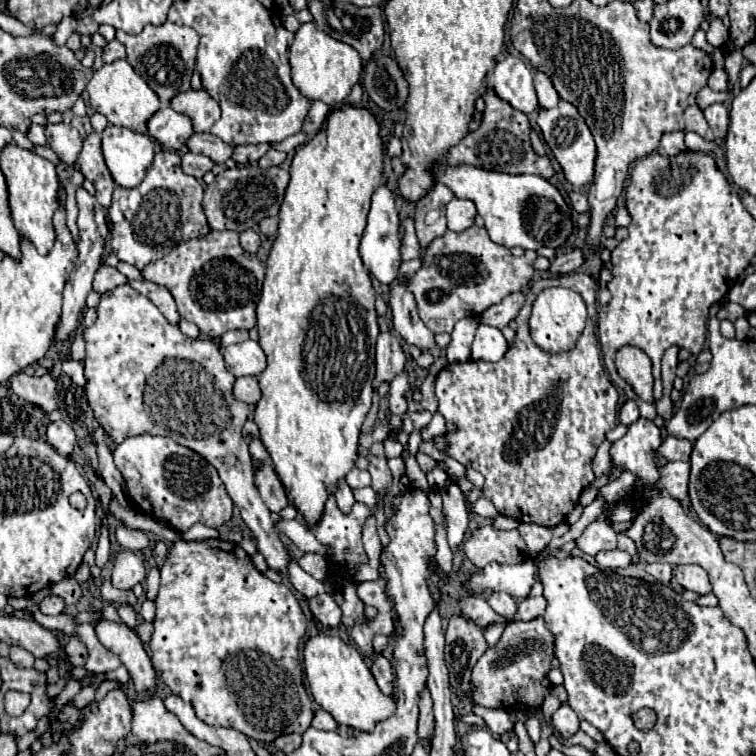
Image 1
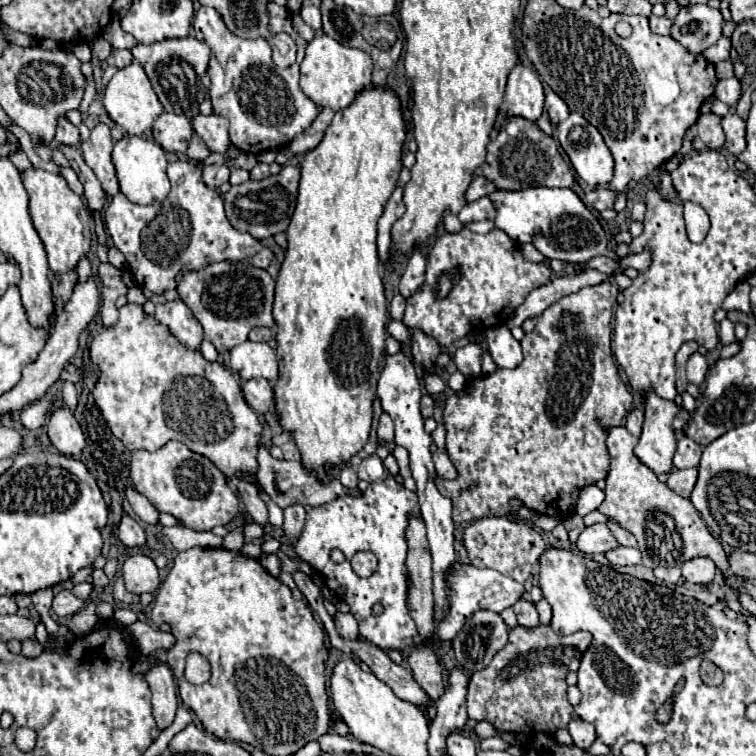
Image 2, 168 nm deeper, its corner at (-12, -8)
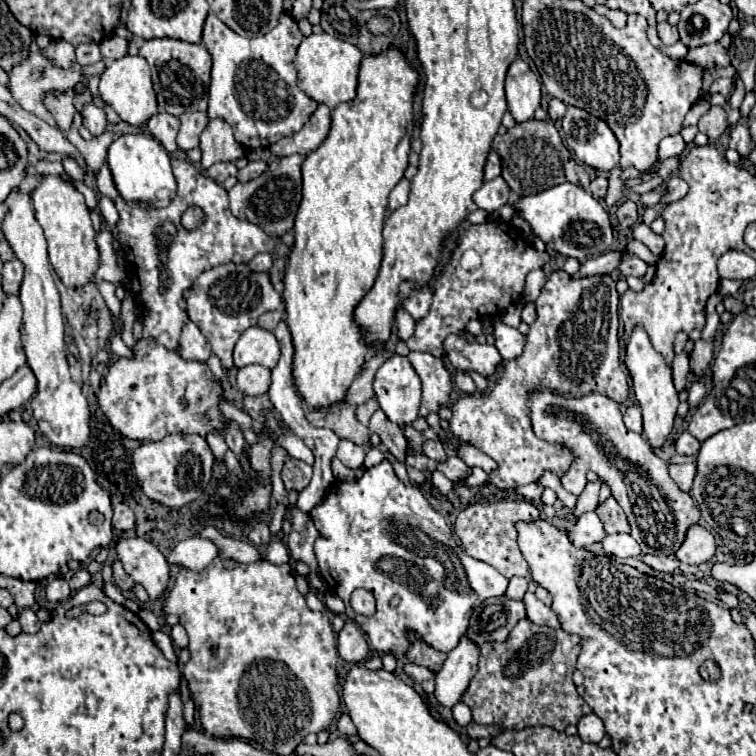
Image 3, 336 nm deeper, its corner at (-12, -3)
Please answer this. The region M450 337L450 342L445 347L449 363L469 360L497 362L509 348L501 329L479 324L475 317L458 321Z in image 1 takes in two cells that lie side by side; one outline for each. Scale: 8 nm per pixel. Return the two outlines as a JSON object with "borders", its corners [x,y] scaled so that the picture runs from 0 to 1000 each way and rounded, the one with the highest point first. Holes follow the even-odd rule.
{"borders":[[[[616,419],[603,427],[589,459],[594,480],[623,476],[623,456],[632,433],[634,423],[628,419]]],[[[634,429],[623,456],[623,476],[657,479],[672,466],[673,455],[663,435]]]]}

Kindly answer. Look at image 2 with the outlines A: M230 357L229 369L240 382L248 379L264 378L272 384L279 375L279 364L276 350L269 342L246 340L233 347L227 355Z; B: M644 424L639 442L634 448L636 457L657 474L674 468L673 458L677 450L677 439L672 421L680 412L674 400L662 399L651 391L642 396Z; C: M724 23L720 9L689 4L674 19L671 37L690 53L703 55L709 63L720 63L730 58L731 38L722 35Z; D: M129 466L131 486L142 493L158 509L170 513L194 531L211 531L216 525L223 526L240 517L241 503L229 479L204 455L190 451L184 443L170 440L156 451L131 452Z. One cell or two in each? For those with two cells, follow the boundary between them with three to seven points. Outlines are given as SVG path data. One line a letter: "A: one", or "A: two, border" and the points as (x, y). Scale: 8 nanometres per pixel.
A: one
B: one
C: two, border (723, 36), (711, 45), (700, 53)
D: one

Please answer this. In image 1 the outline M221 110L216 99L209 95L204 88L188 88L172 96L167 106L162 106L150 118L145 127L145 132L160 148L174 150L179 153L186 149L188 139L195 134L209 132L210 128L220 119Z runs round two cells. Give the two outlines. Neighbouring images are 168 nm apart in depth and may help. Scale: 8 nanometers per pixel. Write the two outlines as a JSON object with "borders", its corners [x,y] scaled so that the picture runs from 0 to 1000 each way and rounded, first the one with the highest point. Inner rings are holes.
{"borders":[[[[249,116],[228,127],[222,138],[233,149],[243,151],[254,157],[257,175],[276,175],[278,169],[292,153],[286,131],[270,116]]],[[[224,139],[214,140],[206,147],[193,164],[192,175],[205,185],[209,194],[237,202],[246,197],[249,184],[258,177],[254,157],[233,149]]]]}

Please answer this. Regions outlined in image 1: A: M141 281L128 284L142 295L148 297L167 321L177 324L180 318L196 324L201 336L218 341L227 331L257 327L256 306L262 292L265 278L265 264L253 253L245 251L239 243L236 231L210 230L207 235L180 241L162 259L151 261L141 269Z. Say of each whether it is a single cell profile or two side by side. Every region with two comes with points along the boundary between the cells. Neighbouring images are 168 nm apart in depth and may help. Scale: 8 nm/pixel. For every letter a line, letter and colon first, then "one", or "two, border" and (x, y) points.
A: two, border (144, 279), (163, 285), (167, 289), (181, 317)

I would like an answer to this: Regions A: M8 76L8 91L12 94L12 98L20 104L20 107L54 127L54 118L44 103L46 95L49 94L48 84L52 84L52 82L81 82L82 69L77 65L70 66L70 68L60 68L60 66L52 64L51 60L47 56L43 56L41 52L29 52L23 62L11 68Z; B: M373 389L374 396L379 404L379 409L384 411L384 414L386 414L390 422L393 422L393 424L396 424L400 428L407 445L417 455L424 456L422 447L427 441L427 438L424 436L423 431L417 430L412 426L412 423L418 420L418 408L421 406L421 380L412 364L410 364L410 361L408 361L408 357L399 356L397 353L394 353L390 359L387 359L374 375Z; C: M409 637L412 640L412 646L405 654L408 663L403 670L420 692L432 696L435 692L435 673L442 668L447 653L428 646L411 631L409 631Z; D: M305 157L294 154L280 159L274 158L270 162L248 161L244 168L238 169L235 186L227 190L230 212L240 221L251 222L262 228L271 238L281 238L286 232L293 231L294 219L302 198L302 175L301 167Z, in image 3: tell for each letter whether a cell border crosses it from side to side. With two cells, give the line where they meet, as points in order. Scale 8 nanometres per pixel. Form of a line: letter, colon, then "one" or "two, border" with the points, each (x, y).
A: one
B: one
C: two, border (408, 662), (418, 663), (435, 672)
D: two, border (269, 162), (267, 167), (256, 177), (247, 181), (239, 181)

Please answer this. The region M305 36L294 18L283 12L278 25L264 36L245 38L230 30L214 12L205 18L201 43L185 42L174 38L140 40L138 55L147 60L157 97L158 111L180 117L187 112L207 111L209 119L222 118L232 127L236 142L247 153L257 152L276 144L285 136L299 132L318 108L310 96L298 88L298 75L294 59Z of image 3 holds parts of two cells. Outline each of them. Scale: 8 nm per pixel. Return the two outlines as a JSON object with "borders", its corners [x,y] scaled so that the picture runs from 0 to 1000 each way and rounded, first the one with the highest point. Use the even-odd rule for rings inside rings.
{"borders":[[[[280,15],[271,24],[266,57],[270,57],[280,78],[274,153],[276,157],[290,155],[302,161],[312,188],[321,193],[324,201],[339,202],[333,200],[339,196],[340,201],[349,196],[356,197],[377,180],[396,175],[421,143],[421,136],[394,116],[393,93],[388,86],[394,61],[402,50],[393,28],[378,16],[370,19],[368,33],[358,42],[335,50],[316,48]]],[[[230,50],[185,53],[183,73],[197,85],[210,148],[238,155],[247,148],[274,147],[280,78],[270,57],[253,57]]]]}

